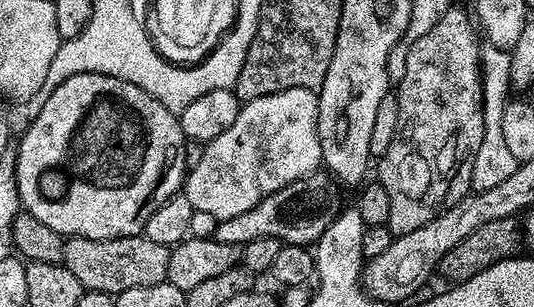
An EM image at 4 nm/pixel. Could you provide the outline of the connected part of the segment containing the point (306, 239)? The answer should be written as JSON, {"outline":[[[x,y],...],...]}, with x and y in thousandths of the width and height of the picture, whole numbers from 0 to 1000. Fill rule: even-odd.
{"outline":[[[612,560],[582,564],[581,573],[507,629],[468,687],[453,687],[453,700],[438,700],[438,713],[406,720],[403,775],[416,792],[438,792],[451,805],[468,792],[468,779],[485,772],[519,772],[524,788],[541,798],[582,801],[610,752],[618,717],[614,664],[622,655],[620,599],[624,593]]]}

